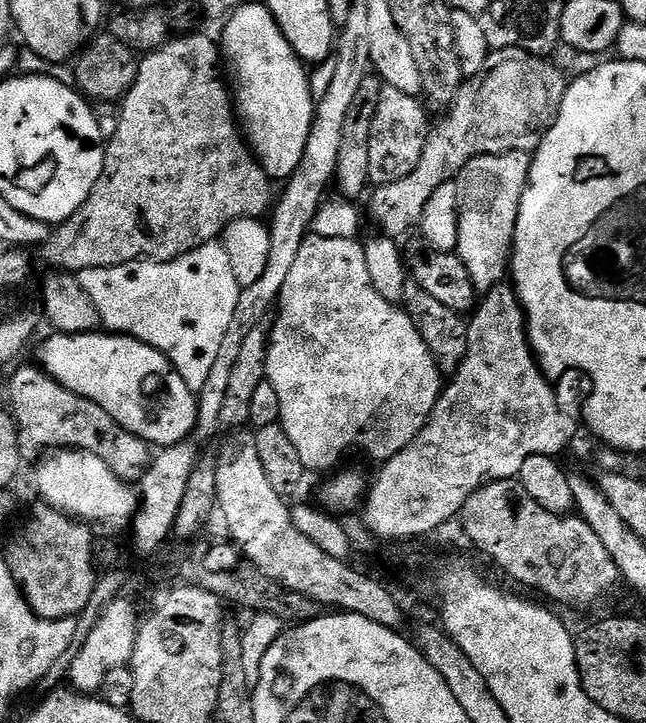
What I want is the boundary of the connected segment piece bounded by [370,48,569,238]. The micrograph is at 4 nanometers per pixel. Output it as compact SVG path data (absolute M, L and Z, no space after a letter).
M497 48L489 51L486 66L478 70L478 74L467 77L460 85L456 100L452 107L443 113L440 121L435 121L434 127L426 138L426 150L422 150L422 158L418 158L418 166L406 178L398 178L398 182L390 182L373 187L372 216L380 223L385 237L407 237L408 231L415 229L420 223L422 214L426 210L426 202L438 186L455 181L466 162L475 156L498 154L499 152L527 152L535 153L542 142L542 138L550 130L550 126L558 118L558 110L562 106L562 98L566 94L569 81L551 64L551 59L535 56L521 48Z

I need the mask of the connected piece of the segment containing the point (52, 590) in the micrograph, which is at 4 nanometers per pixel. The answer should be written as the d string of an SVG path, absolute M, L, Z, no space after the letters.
M45 504L31 514L28 521L8 544L4 559L16 581L20 584L21 592L36 616L44 620L64 620L79 617L92 600L96 588L98 574L94 564L94 536L87 523L70 517L57 508Z

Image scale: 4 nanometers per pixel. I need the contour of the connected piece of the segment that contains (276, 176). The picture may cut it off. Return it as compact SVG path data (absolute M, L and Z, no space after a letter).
M245 2L223 28L222 60L230 73L230 92L243 135L265 174L276 182L287 181L302 162L312 129L314 97L309 69L286 42L267 3Z

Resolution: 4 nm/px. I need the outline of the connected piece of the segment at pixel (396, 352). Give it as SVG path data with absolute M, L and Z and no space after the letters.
M315 234L307 236L302 242L302 250L298 250L298 258L294 262L293 269L290 270L286 285L280 291L277 314L278 320L274 326L271 325L269 331L267 381L274 386L278 399L280 399L281 414L278 422L286 430L290 442L297 447L305 471L328 470L332 467L335 469L338 466L336 464L343 456L354 449L364 452L376 459L377 462L389 460L404 450L428 424L436 401L440 399L442 369L403 307L390 303L370 284L370 270L366 266L364 244L359 239L347 240L341 236L318 236Z

